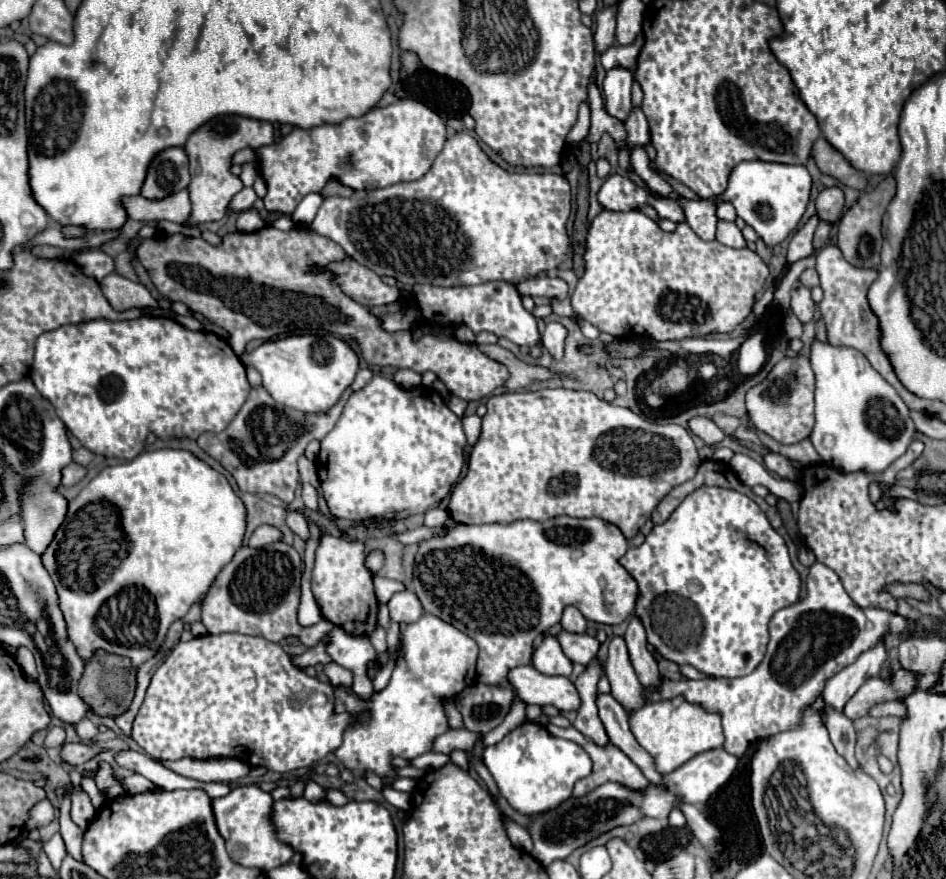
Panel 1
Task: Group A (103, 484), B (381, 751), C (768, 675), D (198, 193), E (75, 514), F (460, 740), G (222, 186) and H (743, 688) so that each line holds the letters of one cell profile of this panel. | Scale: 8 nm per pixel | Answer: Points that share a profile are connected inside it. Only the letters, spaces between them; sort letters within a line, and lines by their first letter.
A E
B
C H
D G
F

